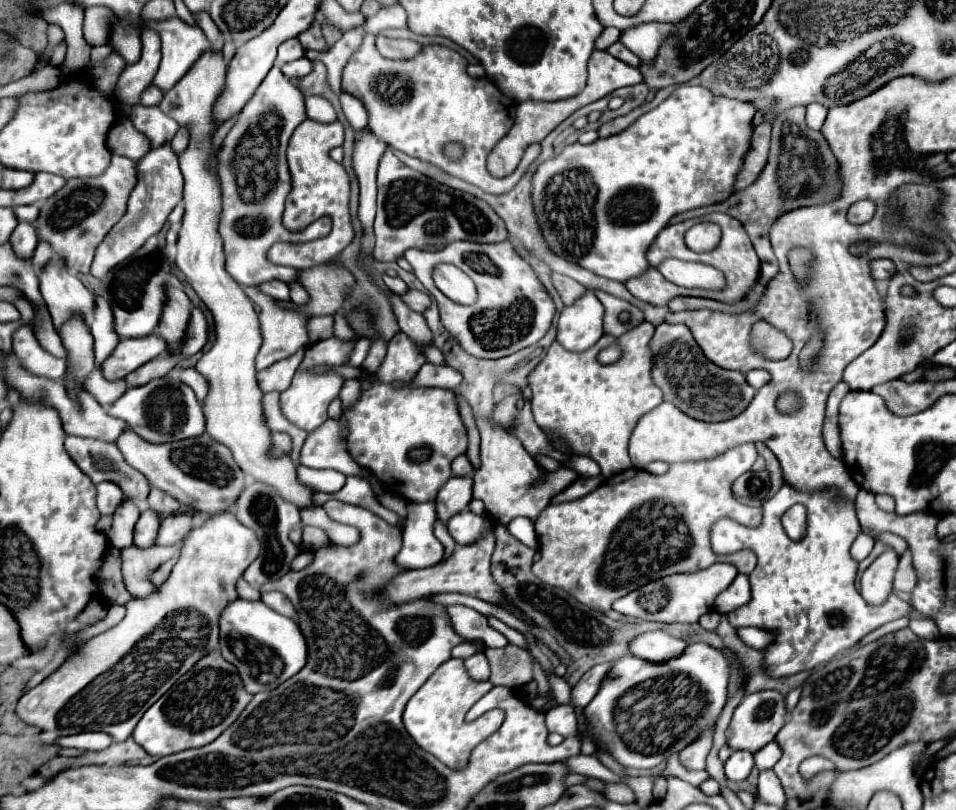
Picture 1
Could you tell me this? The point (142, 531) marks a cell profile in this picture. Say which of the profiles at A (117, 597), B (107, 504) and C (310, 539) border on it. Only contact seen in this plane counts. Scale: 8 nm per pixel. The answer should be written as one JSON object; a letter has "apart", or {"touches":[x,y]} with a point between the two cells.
{"A":"apart","B":"apart","C":"apart"}

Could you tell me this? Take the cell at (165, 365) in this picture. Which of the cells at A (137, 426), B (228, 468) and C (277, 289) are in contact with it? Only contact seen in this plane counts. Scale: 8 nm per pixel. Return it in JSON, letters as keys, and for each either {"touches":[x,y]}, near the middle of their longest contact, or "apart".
{"A":{"touches":[146,382]},"B":"apart","C":"apart"}

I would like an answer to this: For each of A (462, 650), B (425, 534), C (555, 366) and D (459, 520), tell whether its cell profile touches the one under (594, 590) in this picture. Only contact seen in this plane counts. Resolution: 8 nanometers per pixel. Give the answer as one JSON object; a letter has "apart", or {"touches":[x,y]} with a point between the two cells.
{"A":"apart","B":"apart","C":{"touches":[618,473]},"D":"apart"}

